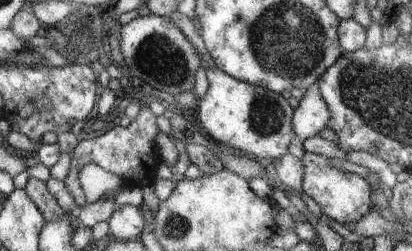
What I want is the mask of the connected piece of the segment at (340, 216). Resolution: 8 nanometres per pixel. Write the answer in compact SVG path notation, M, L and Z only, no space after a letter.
M305 152L300 161L304 165L302 192L312 197L328 217L344 225L344 223L357 222L359 220L358 211L364 211L364 213L370 211L370 191L364 189L364 183L368 181L348 171L347 162L334 161L312 152Z

